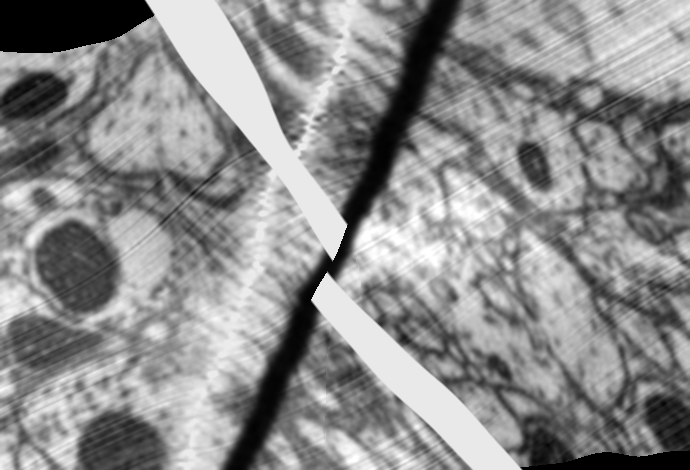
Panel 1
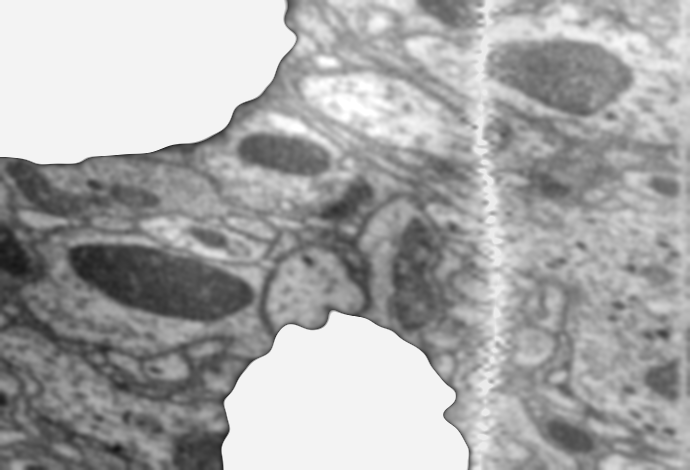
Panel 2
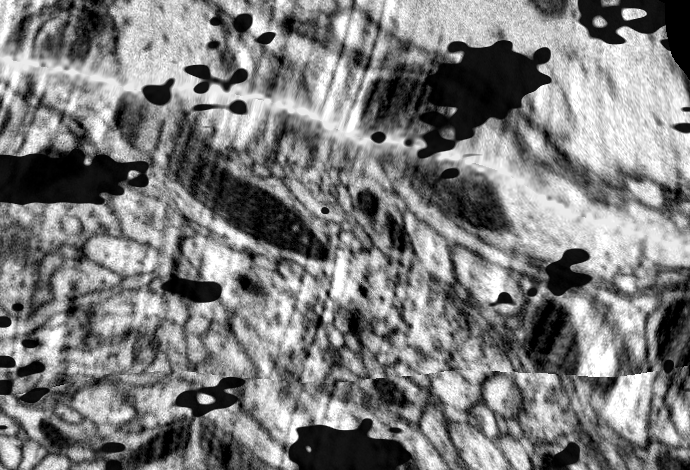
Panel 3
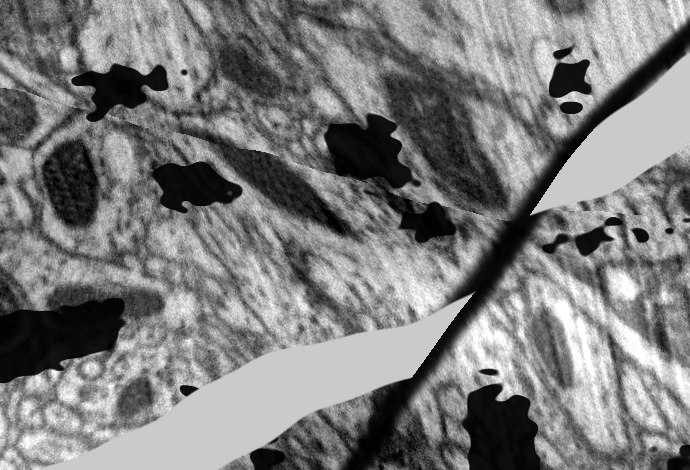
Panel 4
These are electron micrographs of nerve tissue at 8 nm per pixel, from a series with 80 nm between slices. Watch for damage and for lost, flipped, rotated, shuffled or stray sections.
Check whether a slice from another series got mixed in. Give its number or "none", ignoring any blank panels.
2

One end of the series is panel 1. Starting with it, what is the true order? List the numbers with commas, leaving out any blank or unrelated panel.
1, 4, 3

